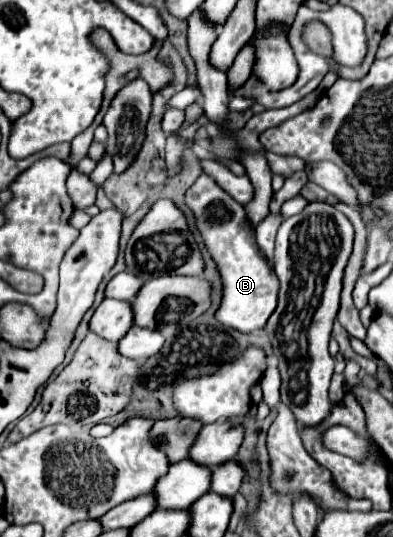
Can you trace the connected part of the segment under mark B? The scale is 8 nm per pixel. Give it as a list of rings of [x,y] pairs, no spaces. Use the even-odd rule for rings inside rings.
[[[205,173],[199,175],[199,179],[187,191],[185,199],[187,205],[193,209],[203,241],[221,271],[223,301],[217,311],[217,321],[241,333],[253,333],[263,329],[267,319],[277,307],[279,283],[273,265],[269,263],[269,259],[265,259],[265,253],[261,253],[257,247],[255,229],[249,223],[243,205],[237,203]]]

